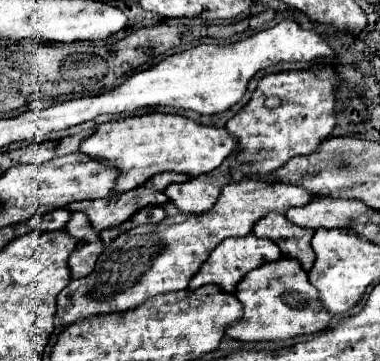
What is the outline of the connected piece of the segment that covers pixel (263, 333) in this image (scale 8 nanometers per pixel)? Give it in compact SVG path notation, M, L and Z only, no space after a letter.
M280 259L250 271L238 283L234 295L242 303L244 315L226 329L226 335L238 341L284 341L296 335L322 331L332 319L318 303L318 291L310 285L306 271L294 259Z

